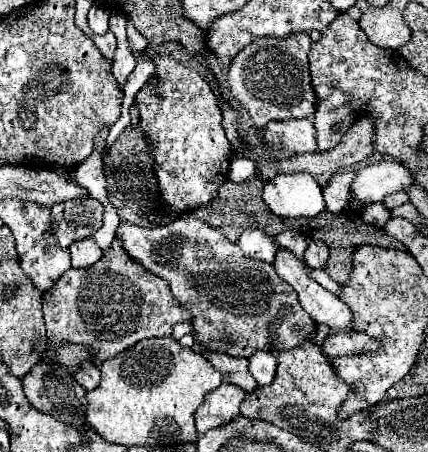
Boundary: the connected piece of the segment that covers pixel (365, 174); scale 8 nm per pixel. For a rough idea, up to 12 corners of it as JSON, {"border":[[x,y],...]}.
{"border":[[396,160],[362,168],[350,200],[368,206],[410,186],[412,172]]}

